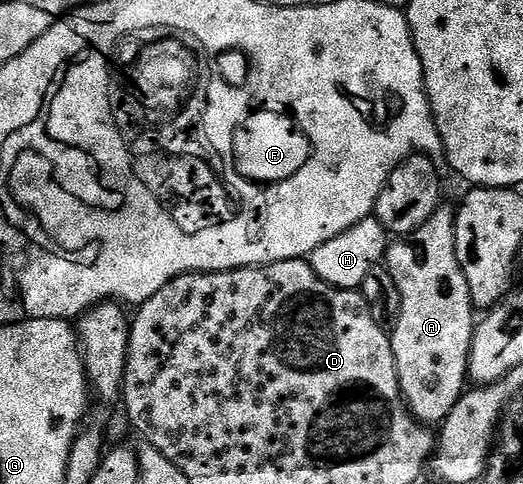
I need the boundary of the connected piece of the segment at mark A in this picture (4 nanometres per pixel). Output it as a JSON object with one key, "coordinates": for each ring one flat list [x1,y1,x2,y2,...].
{"coordinates":[[442,207,435,211,415,232,404,239,397,239,387,250,387,268,399,287,399,319,391,331,395,367,399,375,399,387,405,397,409,412,418,421,430,426,440,426,445,417,459,403,467,389,469,376,469,352,475,328,475,306,473,296,467,287,467,279,461,270,459,255,455,251,456,212]]}

